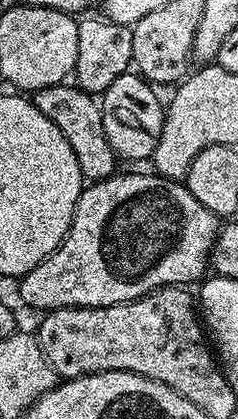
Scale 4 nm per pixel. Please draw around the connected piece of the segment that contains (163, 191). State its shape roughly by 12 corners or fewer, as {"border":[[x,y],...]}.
{"border":[[87,184],[17,282],[41,311],[201,282],[219,218],[185,184]]}

